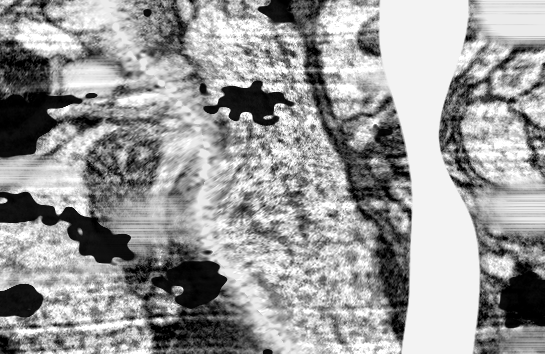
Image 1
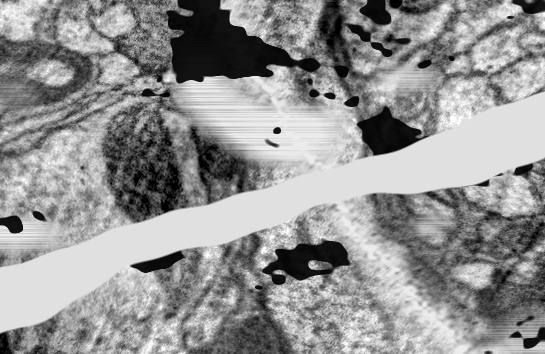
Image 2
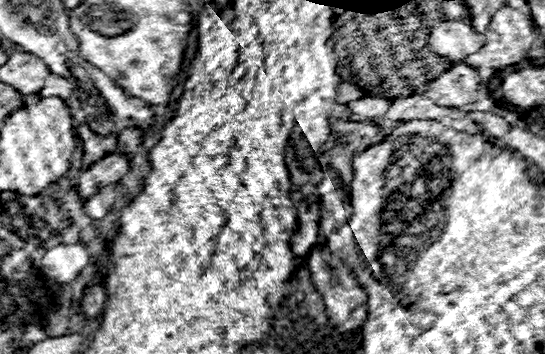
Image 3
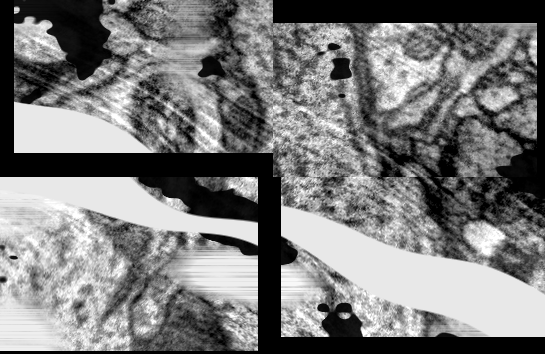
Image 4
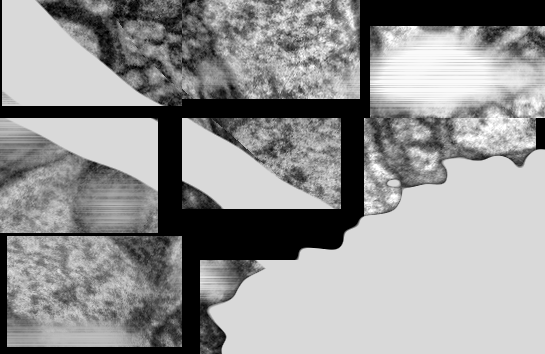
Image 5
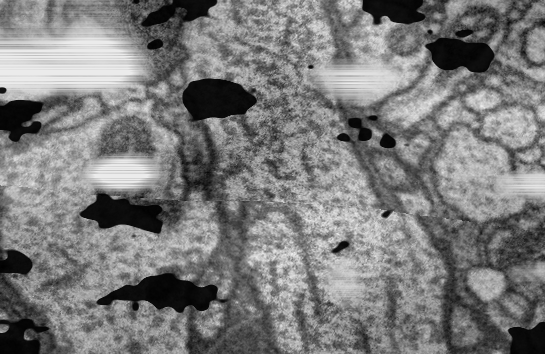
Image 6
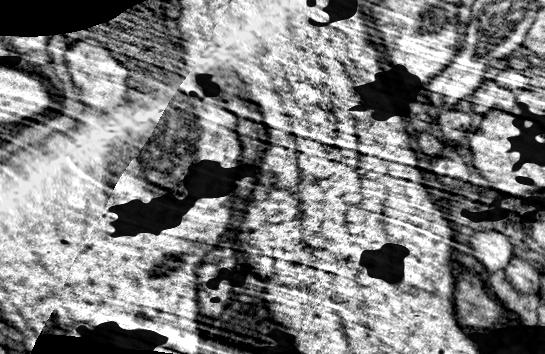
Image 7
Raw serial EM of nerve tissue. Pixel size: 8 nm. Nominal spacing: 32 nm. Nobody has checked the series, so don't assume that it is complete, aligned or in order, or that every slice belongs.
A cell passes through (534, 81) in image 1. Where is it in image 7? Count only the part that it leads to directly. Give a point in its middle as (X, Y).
(511, 80)

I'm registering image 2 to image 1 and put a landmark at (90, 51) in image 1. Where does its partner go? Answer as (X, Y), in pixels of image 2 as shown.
(122, 48)

